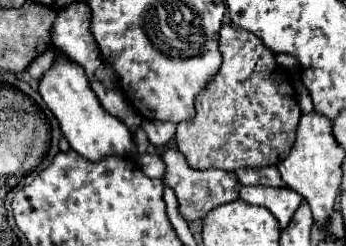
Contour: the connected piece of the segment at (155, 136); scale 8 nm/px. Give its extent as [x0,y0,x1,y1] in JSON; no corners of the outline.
[143,121,175,145]

